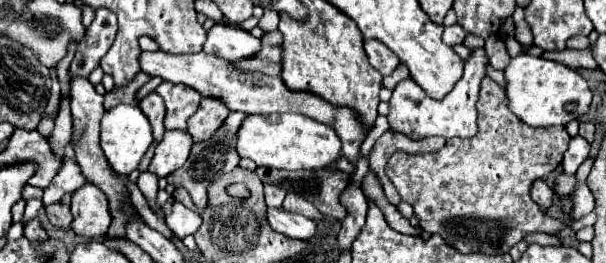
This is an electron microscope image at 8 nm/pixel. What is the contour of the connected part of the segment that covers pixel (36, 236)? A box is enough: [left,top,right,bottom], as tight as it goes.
[25,218,49,244]

